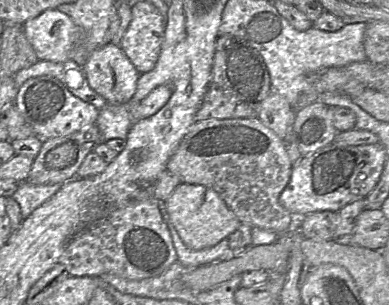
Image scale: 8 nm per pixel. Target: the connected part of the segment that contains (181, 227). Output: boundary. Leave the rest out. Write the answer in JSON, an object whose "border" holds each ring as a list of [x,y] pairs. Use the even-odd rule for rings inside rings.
{"border":[[[181,183],[162,205],[167,224],[173,226],[183,243],[193,250],[215,245],[228,238],[241,225],[222,198],[214,190],[203,185]]]}

